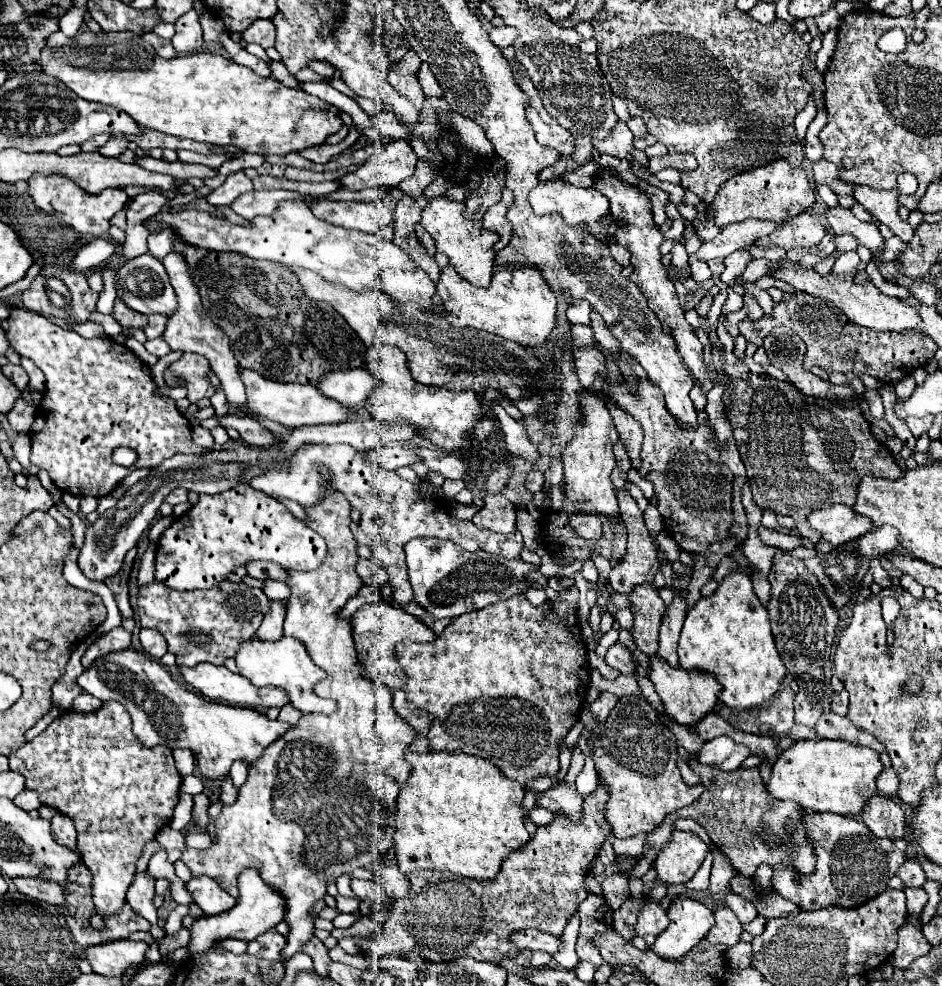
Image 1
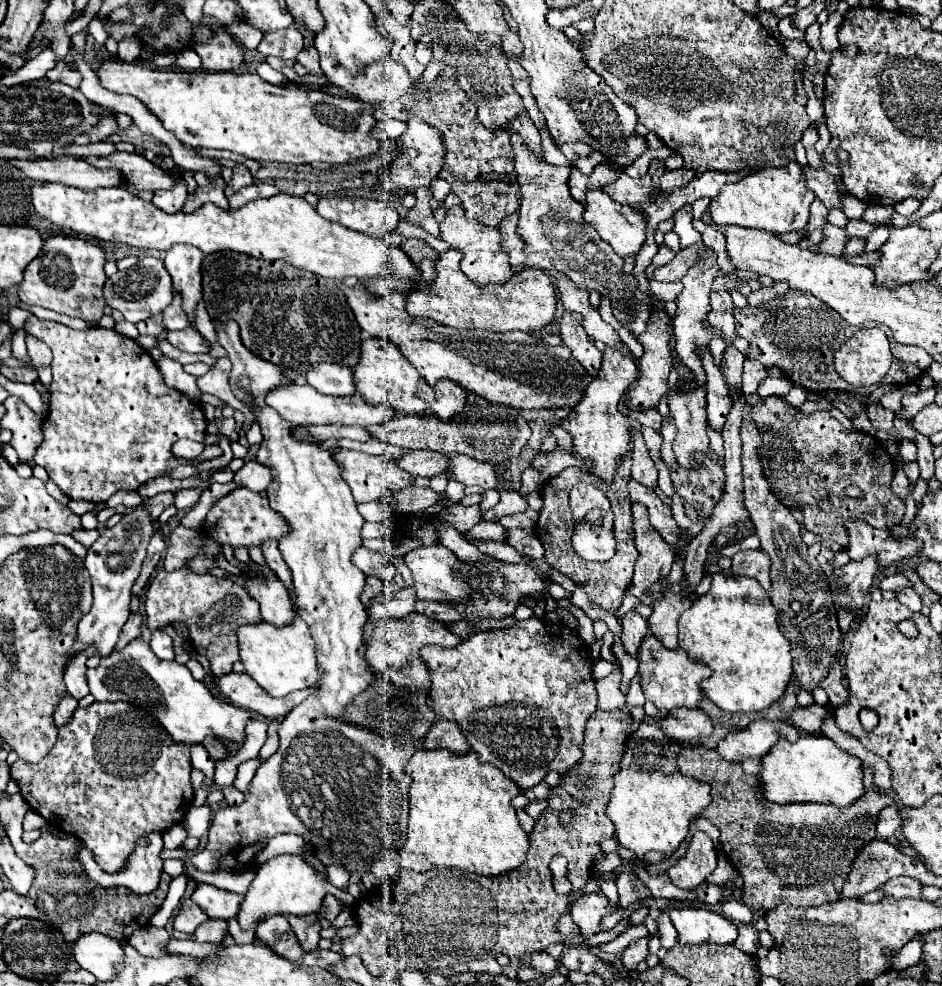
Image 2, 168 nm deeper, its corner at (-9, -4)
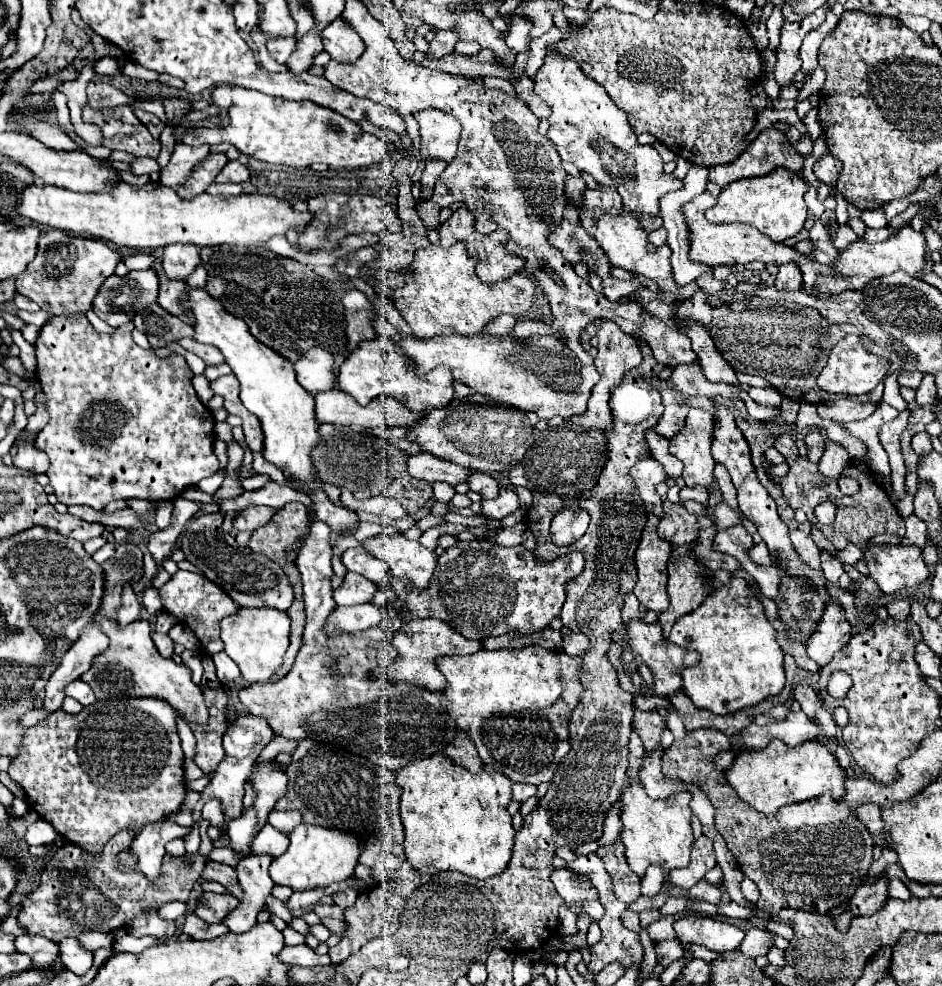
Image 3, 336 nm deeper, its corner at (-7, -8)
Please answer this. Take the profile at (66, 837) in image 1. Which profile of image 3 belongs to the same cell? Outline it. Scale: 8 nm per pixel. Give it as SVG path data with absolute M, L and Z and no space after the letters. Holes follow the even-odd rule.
M168 819L158 821L158 825L146 825L130 845L132 855L136 857L136 869L152 883L160 875L164 845L175 838L190 834L192 827L182 827Z

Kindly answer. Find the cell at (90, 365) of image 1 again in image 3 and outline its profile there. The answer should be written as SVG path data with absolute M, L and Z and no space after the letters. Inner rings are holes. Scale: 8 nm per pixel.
M56 317L40 333L36 347L36 377L48 397L48 425L38 433L36 447L50 457L48 479L54 495L64 505L88 505L102 509L110 501L140 497L164 501L178 497L186 487L214 475L220 461L214 455L214 417L198 399L192 387L192 371L182 355L158 359L150 349L142 349L132 339L132 323L116 333L98 333L86 317ZM88 409L88 431L82 429L82 415Z

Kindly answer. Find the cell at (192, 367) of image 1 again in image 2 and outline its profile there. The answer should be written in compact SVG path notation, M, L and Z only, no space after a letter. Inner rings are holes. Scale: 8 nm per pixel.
M222 357L222 359L218 359L218 363L206 375L198 377L198 387L200 387L202 393L212 393L218 399L222 399L226 405L234 407L236 411L242 411L244 413L244 423L248 425L248 421L252 421L252 413L244 403L236 401L236 397L234 397L234 393L228 385L230 371L232 371L232 363L228 361L228 357Z

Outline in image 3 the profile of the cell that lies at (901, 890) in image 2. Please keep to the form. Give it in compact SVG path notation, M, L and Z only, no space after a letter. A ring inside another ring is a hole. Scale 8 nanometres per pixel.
M880 879L876 883L864 883L856 889L854 893L854 901L850 903L850 909L846 909L844 913L840 913L834 923L838 925L838 929L846 929L846 925L850 923L850 917L856 915L872 915L878 909L882 909L882 905L888 901L888 881Z

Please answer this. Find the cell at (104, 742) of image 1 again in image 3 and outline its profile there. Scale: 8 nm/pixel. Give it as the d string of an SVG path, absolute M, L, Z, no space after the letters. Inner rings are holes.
M104 699L84 707L78 715L58 709L26 731L22 757L12 759L8 775L22 785L30 809L48 821L60 837L78 845L84 853L98 855L118 831L132 829L140 833L148 823L180 811L186 799L186 779L172 711L170 705L158 699Z

